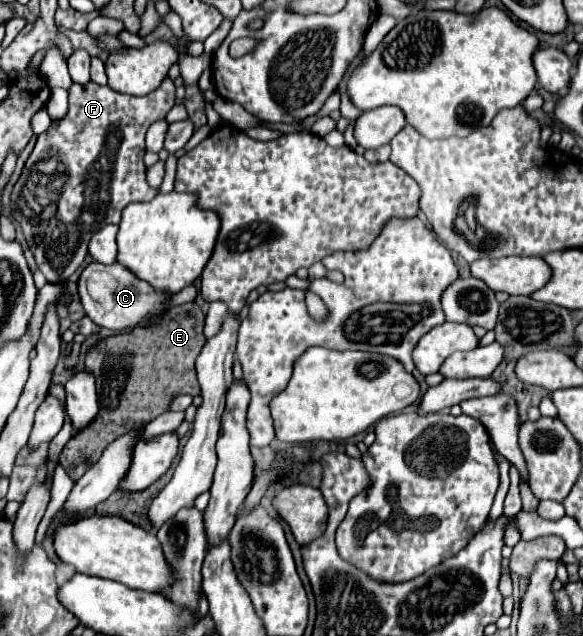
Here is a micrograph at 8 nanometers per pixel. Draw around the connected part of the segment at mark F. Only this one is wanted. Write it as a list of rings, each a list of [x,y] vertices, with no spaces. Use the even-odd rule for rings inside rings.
[[[166,77],[164,83],[154,93],[148,93],[144,97],[132,97],[132,95],[116,93],[108,85],[102,87],[102,85],[96,85],[92,81],[86,83],[86,85],[72,85],[72,89],[70,89],[70,109],[68,109],[66,119],[52,123],[50,129],[44,135],[38,137],[38,143],[36,143],[30,159],[26,161],[26,171],[30,171],[30,175],[32,173],[46,173],[46,175],[54,175],[58,179],[62,177],[62,187],[64,189],[62,189],[60,199],[56,203],[78,203],[78,219],[82,217],[82,213],[88,215],[88,211],[92,209],[92,215],[90,215],[92,225],[90,225],[90,229],[84,229],[80,233],[78,241],[74,237],[74,245],[70,245],[70,243],[66,245],[66,239],[70,239],[70,237],[54,237],[54,239],[50,239],[50,253],[46,253],[46,247],[44,247],[44,237],[46,235],[42,235],[38,229],[34,229],[34,233],[30,233],[28,241],[30,241],[30,247],[32,247],[32,253],[36,257],[36,263],[40,267],[40,271],[44,273],[46,281],[64,283],[82,265],[82,261],[84,261],[84,257],[88,253],[88,241],[90,241],[90,237],[94,235],[96,229],[100,229],[100,227],[104,227],[108,223],[118,225],[126,205],[130,205],[134,201],[150,201],[150,199],[154,199],[158,195],[158,189],[152,189],[148,185],[148,181],[146,181],[146,167],[144,167],[144,161],[142,161],[144,153],[146,153],[144,135],[146,135],[148,127],[154,121],[164,119],[166,113],[172,107],[174,107],[174,83],[172,83],[170,77]],[[70,251],[72,251],[72,255],[68,255],[68,257],[54,257],[52,259],[52,255],[56,255],[56,253],[70,253]]]

